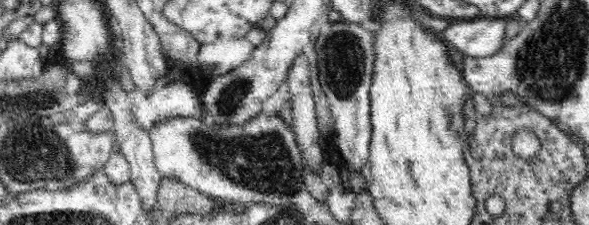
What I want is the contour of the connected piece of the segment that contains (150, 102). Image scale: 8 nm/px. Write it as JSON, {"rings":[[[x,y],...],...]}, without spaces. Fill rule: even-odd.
{"rings":[[[173,80],[161,88],[153,87],[144,101],[133,104],[133,115],[141,128],[150,132],[159,121],[183,116],[201,119],[205,112],[193,85]]]}

